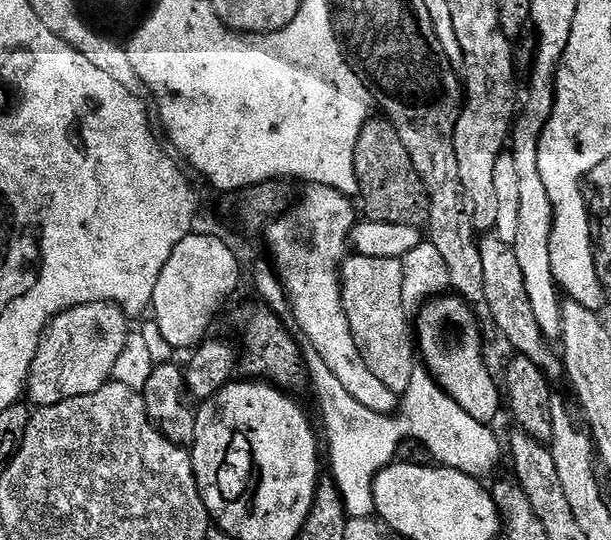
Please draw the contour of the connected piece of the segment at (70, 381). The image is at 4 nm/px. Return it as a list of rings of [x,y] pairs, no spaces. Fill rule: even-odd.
[[[115,303],[76,305],[50,320],[38,342],[36,357],[26,379],[24,391],[28,399],[30,395],[29,402],[35,408],[60,405],[60,401],[72,401],[72,397],[96,393],[96,389],[111,382],[113,367],[128,336],[126,322],[126,312]],[[42,371],[46,375],[54,375],[54,379],[45,379]]]

